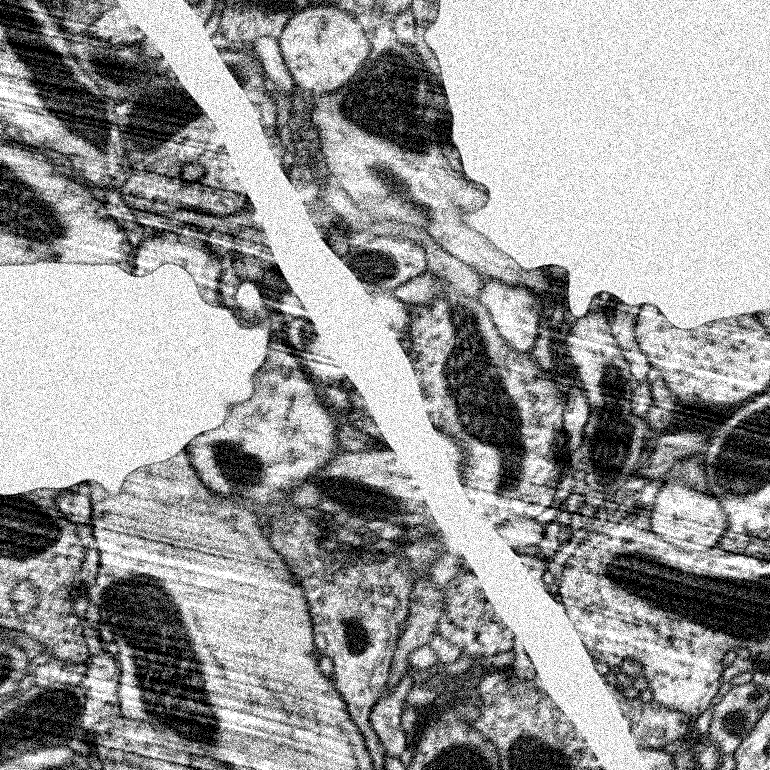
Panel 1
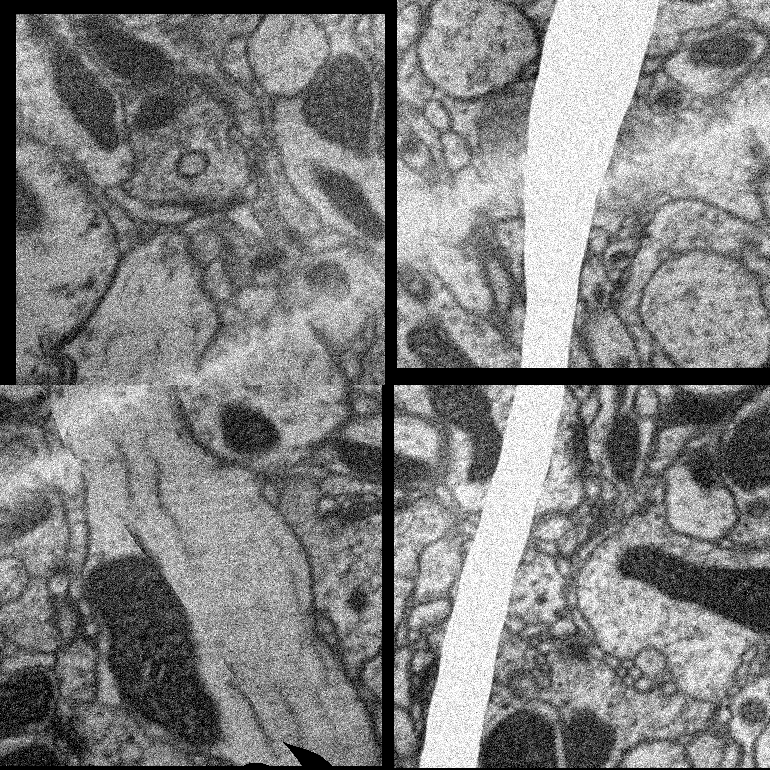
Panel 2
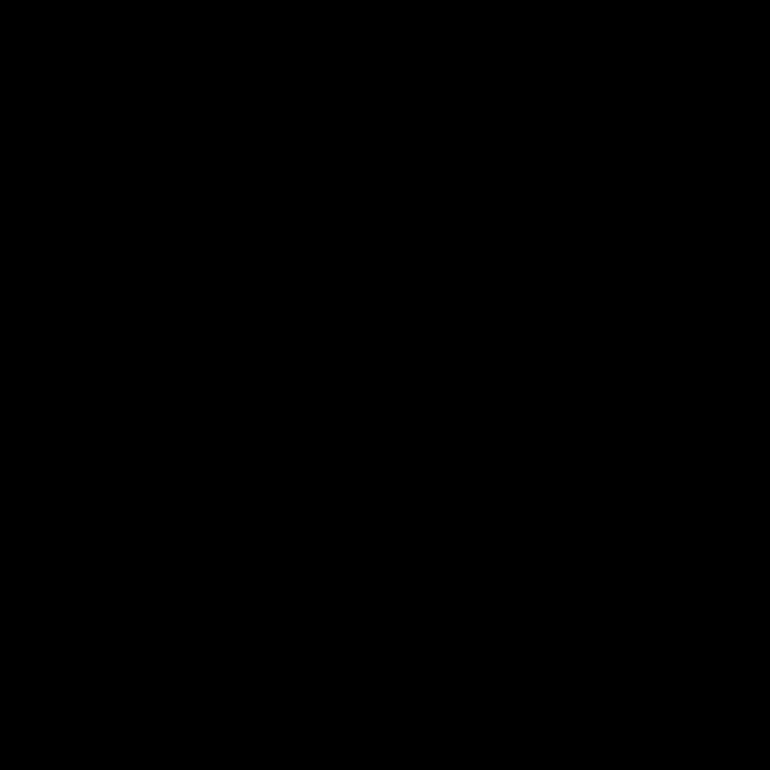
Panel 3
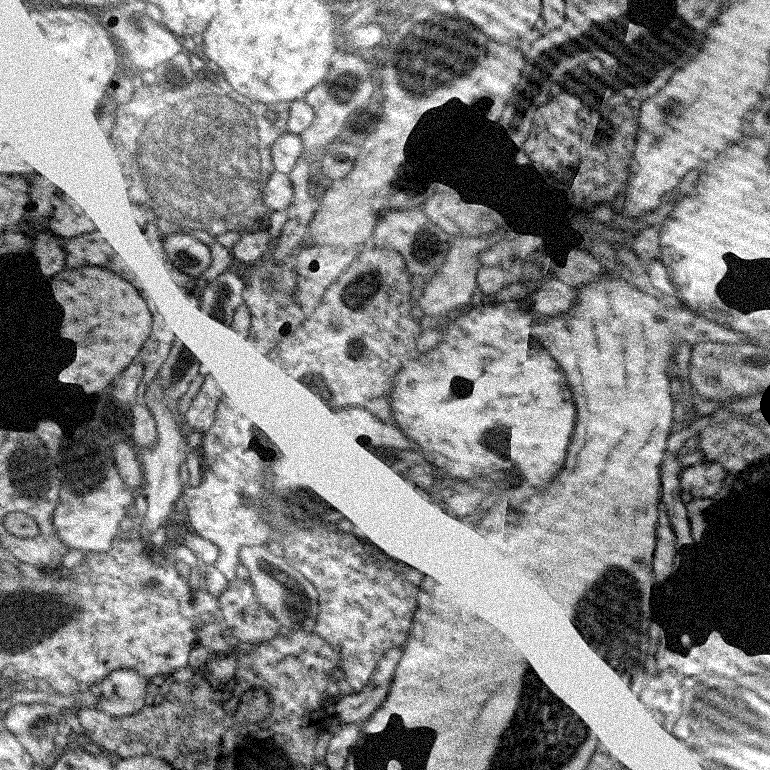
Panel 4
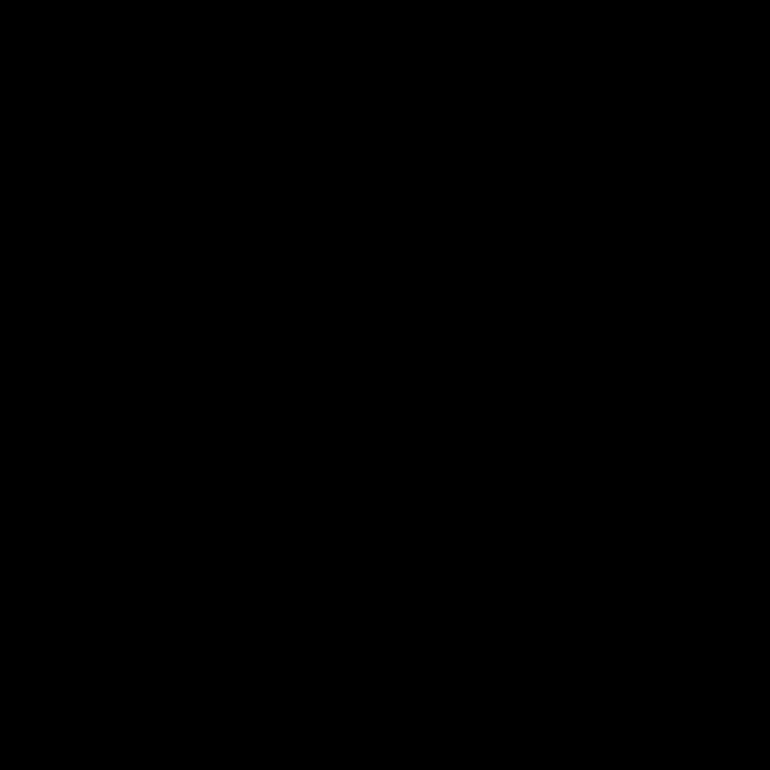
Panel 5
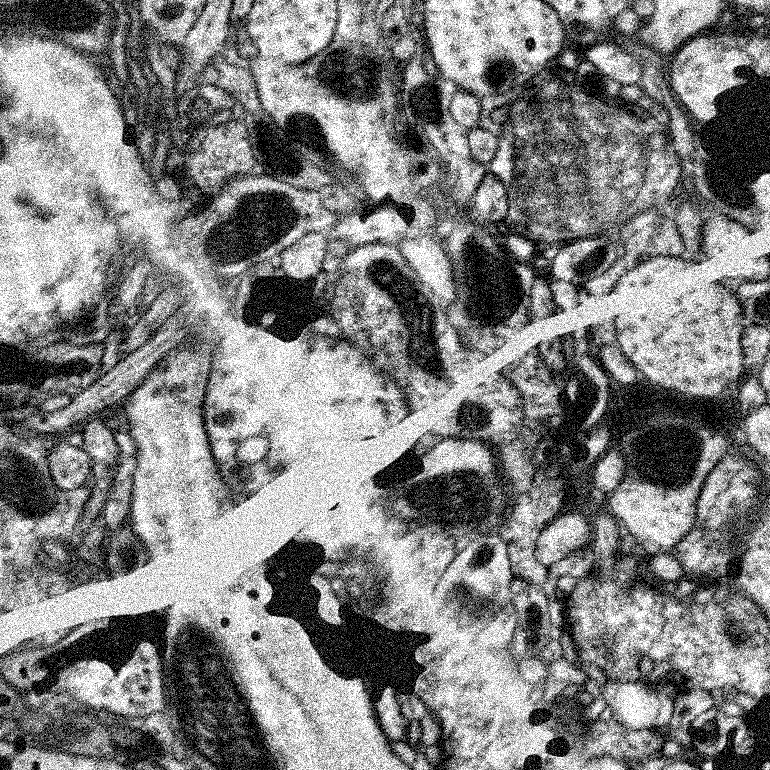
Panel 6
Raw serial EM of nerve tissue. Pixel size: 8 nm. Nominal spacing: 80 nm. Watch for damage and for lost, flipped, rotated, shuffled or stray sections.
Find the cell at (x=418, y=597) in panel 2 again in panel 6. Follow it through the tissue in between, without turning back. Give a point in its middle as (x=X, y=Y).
(x=478, y=583)

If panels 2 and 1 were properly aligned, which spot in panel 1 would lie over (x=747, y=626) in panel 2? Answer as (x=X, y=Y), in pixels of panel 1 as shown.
(x=726, y=637)

